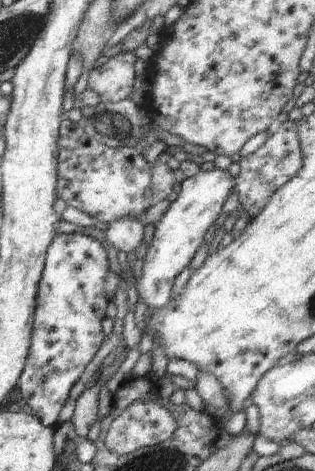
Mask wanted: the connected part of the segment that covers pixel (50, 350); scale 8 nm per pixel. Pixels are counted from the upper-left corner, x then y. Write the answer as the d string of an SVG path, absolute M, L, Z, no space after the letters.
M59 233L47 249L29 354L18 380L26 410L46 425L55 425L69 391L104 340L107 293L103 285L111 271L107 263L104 246L90 235Z

